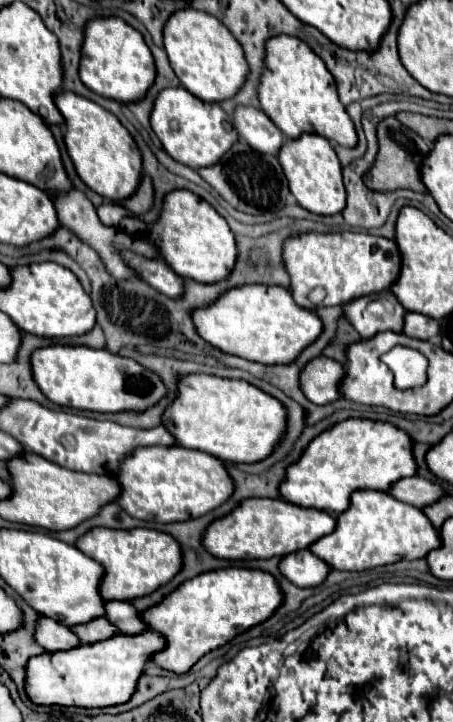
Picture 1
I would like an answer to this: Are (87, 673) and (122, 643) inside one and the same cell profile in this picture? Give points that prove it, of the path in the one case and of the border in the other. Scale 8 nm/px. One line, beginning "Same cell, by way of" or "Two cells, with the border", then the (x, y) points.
Same cell, by way of (110, 669)

